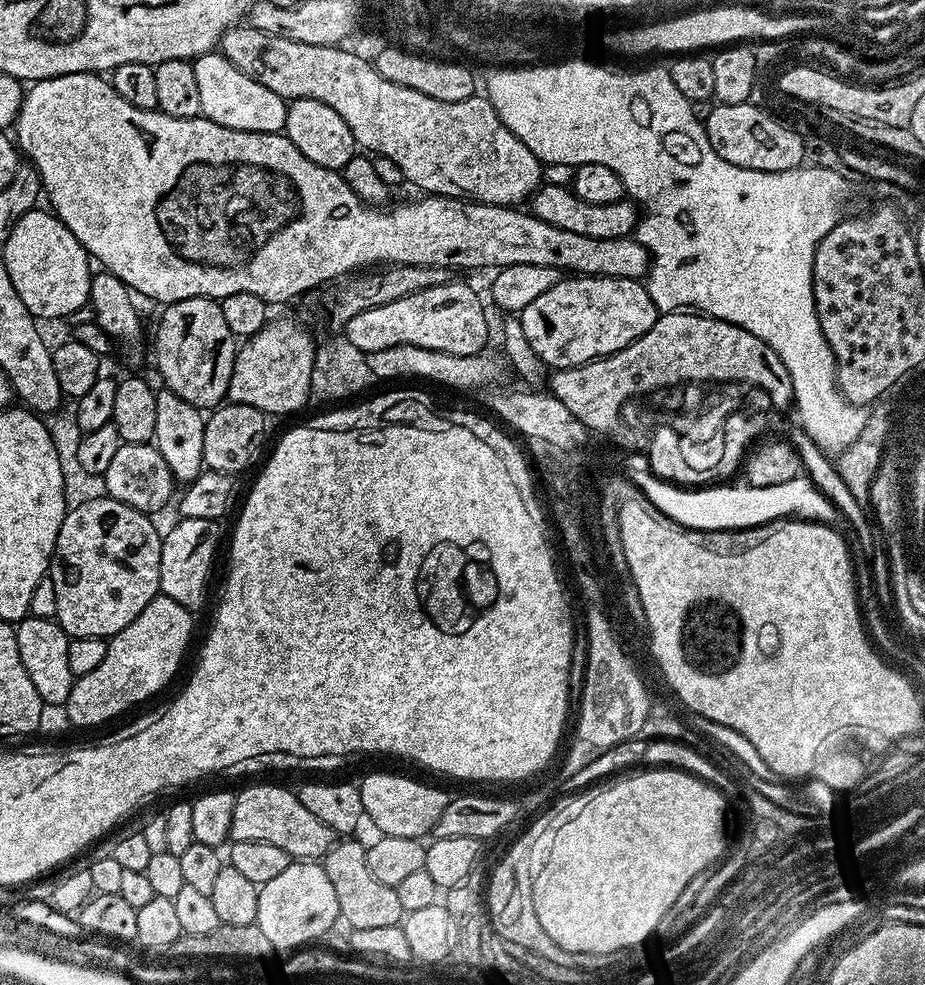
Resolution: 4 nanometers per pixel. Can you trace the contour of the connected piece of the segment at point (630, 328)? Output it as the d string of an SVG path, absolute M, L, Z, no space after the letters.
M579 274L561 278L518 313L530 346L552 370L577 368L621 352L654 326L657 315L648 289L640 280Z

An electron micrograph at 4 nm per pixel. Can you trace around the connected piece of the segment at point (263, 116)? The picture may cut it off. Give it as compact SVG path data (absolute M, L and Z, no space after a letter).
M219 51L207 52L191 61L194 79L198 82L198 91L202 98L202 115L205 120L218 122L230 130L243 132L284 132L284 123L288 113L288 104L274 90L266 90L262 82L242 74Z

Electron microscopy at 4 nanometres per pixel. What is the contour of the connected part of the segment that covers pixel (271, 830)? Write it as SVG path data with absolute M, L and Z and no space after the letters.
M252 784L236 792L231 839L238 842L270 842L286 850L290 858L316 862L337 843L338 833L330 830L330 826L326 826L326 822L320 821L315 814L310 814L293 789L291 792L280 784Z

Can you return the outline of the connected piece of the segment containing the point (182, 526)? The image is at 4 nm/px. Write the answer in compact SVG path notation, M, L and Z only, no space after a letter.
M180 518L169 532L163 533L162 562L160 563L160 592L191 610L204 604L204 587L212 572L212 559L220 544L220 524L206 518Z

